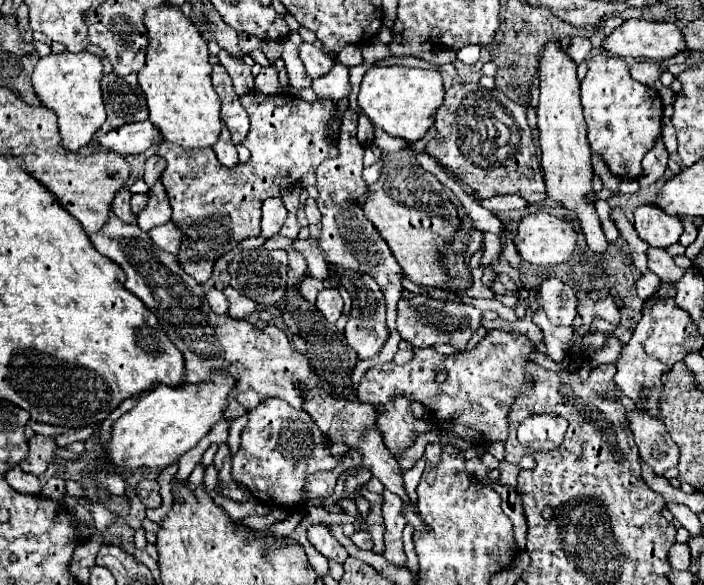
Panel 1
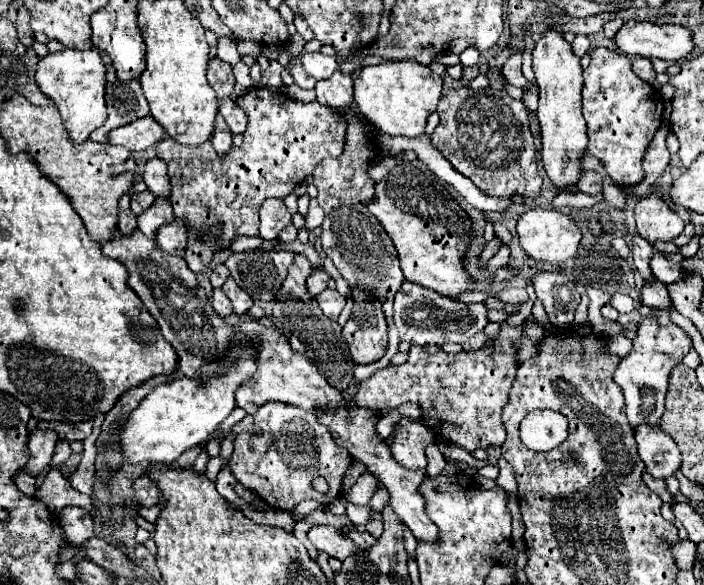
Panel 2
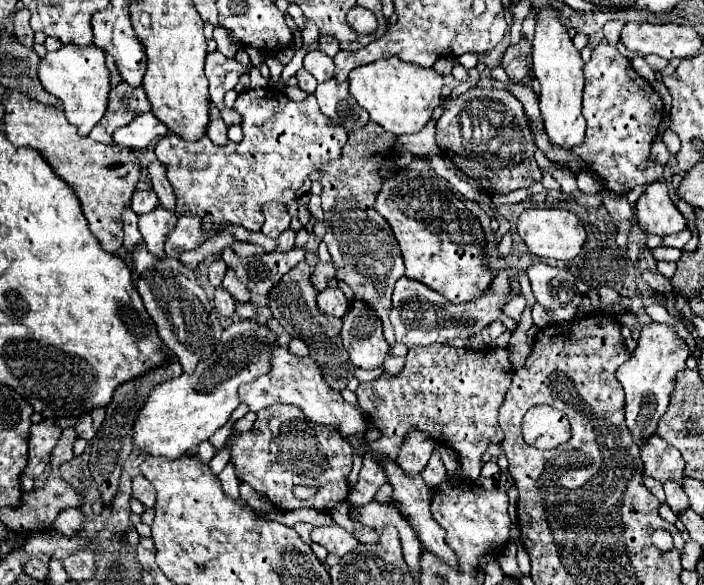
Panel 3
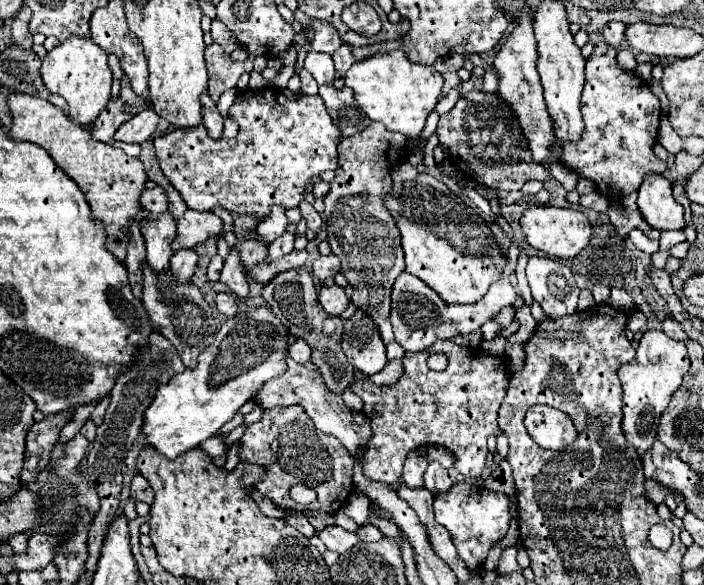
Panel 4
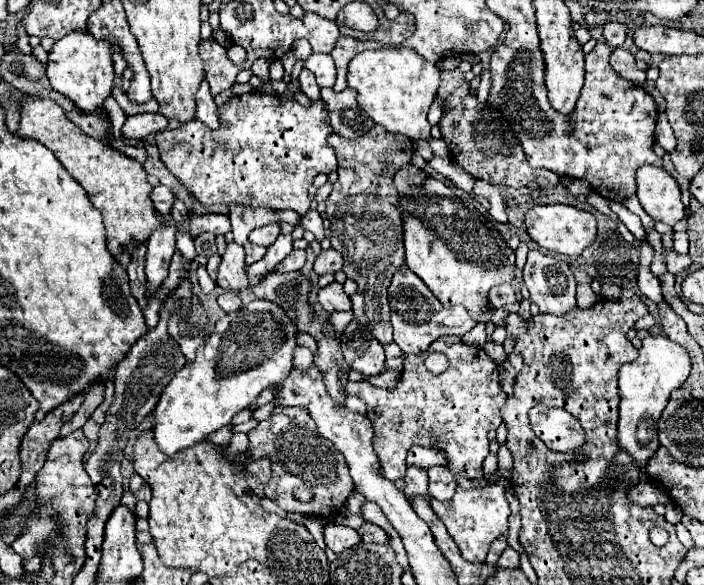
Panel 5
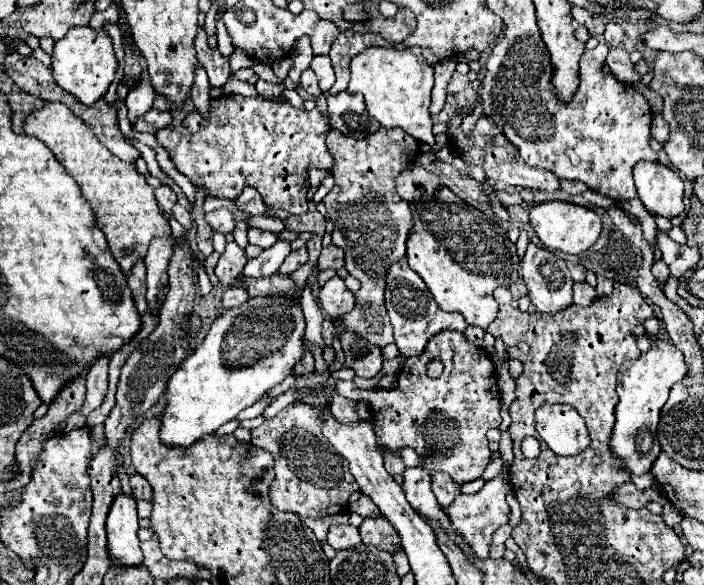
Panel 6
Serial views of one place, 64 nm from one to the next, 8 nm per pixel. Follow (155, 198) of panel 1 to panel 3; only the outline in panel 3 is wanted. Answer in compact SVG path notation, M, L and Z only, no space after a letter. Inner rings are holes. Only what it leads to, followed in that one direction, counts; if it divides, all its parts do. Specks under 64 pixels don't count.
M156 208L156 212L140 216L138 230L154 256L164 256L164 236L172 232L172 224L176 224L176 214L166 208Z

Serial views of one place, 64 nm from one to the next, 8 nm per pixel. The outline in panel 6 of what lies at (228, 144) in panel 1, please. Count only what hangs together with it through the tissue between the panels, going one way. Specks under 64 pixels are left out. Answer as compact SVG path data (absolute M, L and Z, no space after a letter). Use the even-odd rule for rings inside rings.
M202 66L196 68L196 80L194 80L194 88L192 88L192 102L194 102L194 108L198 112L202 112L202 116L208 114L210 110L210 84L208 84L208 78L206 78L206 72L202 70Z

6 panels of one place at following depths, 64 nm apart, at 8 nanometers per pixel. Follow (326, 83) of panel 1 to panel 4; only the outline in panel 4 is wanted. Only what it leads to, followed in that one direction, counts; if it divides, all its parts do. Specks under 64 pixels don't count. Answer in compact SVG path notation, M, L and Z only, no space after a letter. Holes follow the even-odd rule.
M324 84L320 86L318 96L324 100L328 114L344 136L354 136L372 122L368 116L364 116L364 110L358 108L352 90L346 86L336 90L334 84Z

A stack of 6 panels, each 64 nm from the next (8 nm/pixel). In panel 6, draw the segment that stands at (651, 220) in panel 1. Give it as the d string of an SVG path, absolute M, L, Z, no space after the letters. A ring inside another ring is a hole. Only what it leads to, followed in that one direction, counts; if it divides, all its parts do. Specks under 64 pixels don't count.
M640 162L634 166L634 182L638 198L650 214L668 220L682 214L684 184L678 172L660 162Z

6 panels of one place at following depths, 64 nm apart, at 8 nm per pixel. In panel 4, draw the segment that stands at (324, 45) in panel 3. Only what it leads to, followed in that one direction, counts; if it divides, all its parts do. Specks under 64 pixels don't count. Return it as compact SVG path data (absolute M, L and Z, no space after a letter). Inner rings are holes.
M314 20L314 34L312 34L312 46L316 52L334 54L340 46L340 36L332 28L332 24L324 24L320 20Z

